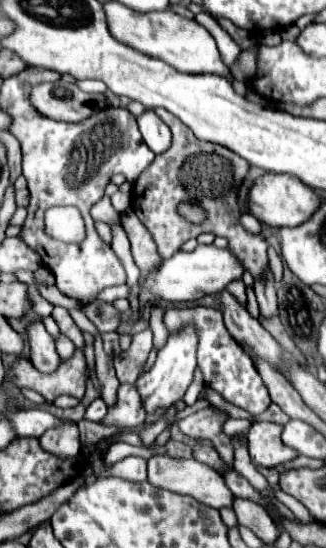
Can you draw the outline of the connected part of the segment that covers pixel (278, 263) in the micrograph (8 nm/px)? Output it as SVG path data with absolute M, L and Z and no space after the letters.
M269 247L269 265L271 265L273 277L275 277L275 285L279 285L279 283L281 283L281 277L283 277L283 261L281 261L281 257L275 253L273 247Z

